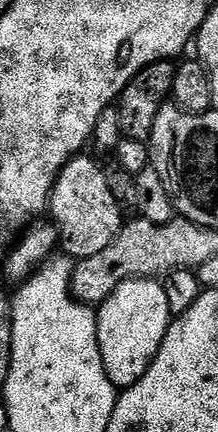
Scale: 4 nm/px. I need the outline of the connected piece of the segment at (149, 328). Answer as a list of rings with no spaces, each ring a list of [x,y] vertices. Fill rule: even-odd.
[[[135,278],[118,284],[109,298],[100,303],[96,315],[96,349],[104,377],[117,388],[138,384],[150,368],[170,325],[164,286],[151,278]]]

